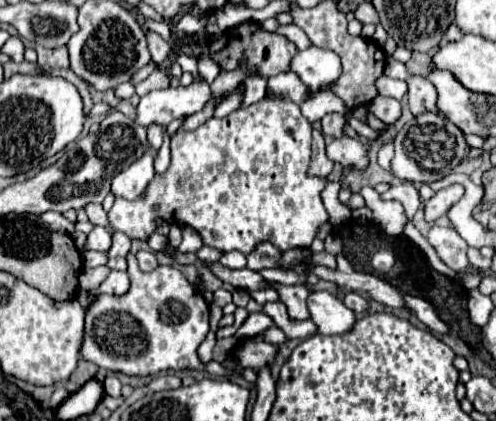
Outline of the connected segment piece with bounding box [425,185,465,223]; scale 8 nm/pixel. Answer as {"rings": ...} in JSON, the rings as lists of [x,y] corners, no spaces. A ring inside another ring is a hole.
{"rings":[[[451,185],[447,189],[441,189],[435,193],[435,197],[431,197],[425,203],[425,219],[429,223],[435,223],[441,215],[445,215],[461,197],[463,197],[465,189],[463,185]]]}

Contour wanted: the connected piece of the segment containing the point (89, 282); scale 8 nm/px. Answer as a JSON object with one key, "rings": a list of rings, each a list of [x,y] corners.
{"rings":[[[101,265],[101,267],[95,267],[95,269],[85,269],[81,275],[79,275],[79,285],[83,289],[89,289],[89,291],[97,291],[99,285],[107,279],[109,275],[109,267],[107,265]]]}

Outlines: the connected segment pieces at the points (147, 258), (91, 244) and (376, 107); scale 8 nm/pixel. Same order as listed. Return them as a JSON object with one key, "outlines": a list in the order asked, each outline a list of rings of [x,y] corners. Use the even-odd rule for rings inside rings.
{"outlines":[[[[139,251],[137,253],[137,261],[139,261],[141,271],[153,271],[159,265],[157,259],[155,259],[155,255],[151,251]]],[[[95,227],[85,241],[85,251],[109,251],[111,249],[111,235],[105,227]]],[[[375,97],[369,105],[367,105],[369,113],[373,113],[377,119],[381,119],[387,127],[393,127],[397,123],[397,119],[401,117],[401,105],[397,99],[391,97]]]]}

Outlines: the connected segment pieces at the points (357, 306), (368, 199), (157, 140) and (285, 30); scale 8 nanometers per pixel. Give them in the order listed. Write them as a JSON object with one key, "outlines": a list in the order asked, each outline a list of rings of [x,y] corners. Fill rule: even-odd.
{"outlines":[[[[347,293],[345,295],[345,299],[343,299],[343,303],[349,307],[349,309],[353,309],[355,313],[363,313],[363,311],[367,311],[367,301],[359,295],[359,293]]],[[[363,187],[359,191],[365,199],[365,205],[373,211],[374,222],[391,237],[403,237],[405,231],[405,209],[397,201],[383,201],[373,187]]],[[[151,125],[151,127],[147,127],[147,141],[149,141],[149,147],[155,149],[155,151],[159,151],[159,147],[161,147],[161,143],[163,143],[161,131],[163,131],[161,125]]],[[[281,25],[277,33],[287,35],[287,39],[291,39],[299,49],[307,49],[307,47],[311,45],[311,41],[309,41],[309,37],[305,35],[305,31],[303,31],[301,27],[297,27],[297,25]]]]}

